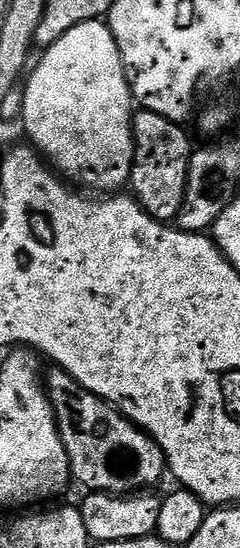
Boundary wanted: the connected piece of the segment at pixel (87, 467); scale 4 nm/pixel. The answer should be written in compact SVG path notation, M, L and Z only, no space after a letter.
M54 368L50 375L45 375L44 385L75 483L87 486L85 489L90 492L129 496L154 488L162 473L167 473L166 458L154 439L109 402L85 390L72 375Z

